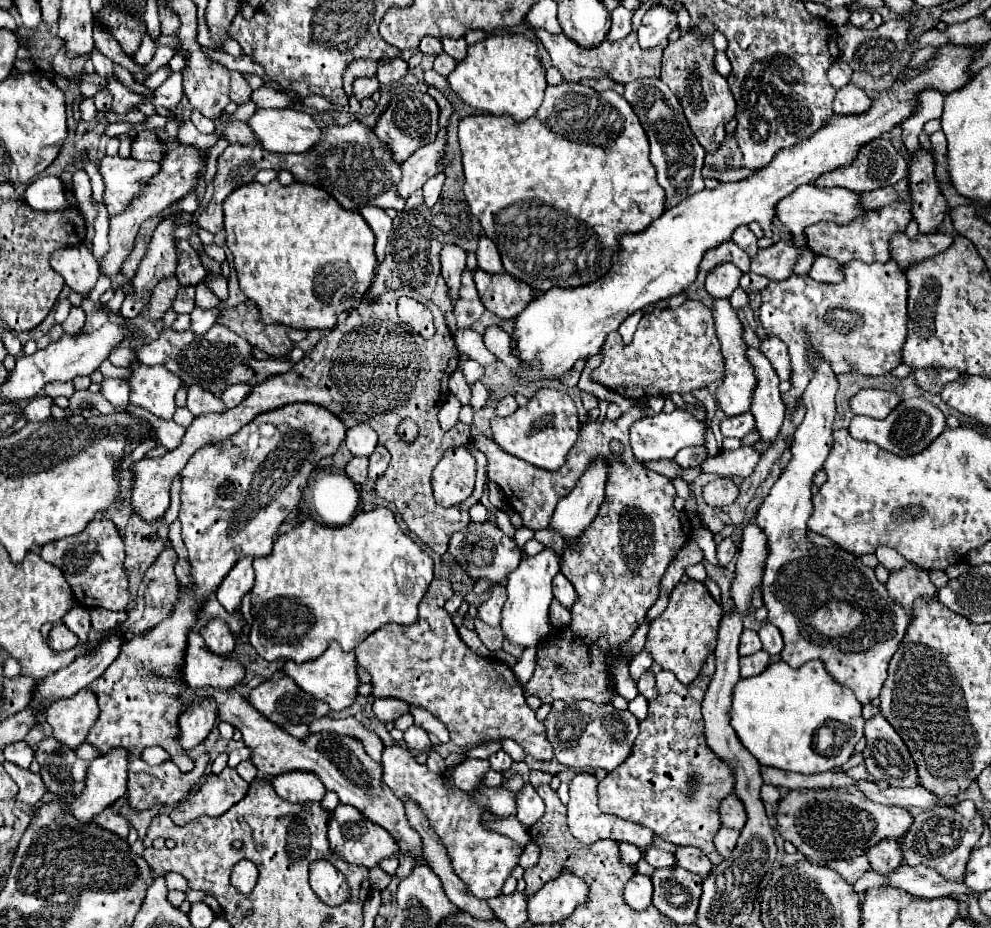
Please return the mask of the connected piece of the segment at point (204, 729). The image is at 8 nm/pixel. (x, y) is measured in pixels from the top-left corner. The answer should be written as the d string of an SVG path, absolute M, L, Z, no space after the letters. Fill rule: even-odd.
M200 702L198 706L186 708L178 718L178 744L192 748L204 742L216 724L216 706L214 702Z

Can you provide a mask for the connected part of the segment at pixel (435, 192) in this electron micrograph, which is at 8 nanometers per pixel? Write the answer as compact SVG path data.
M440 172L440 174L432 176L432 178L424 184L422 192L424 192L424 202L426 202L426 206L428 206L428 208L432 208L432 206L438 202L438 198L440 198L440 194L442 194L444 180L446 180L446 176Z

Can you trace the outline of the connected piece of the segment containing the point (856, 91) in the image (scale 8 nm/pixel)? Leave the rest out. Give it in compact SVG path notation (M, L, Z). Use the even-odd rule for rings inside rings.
M846 84L836 92L834 98L834 112L840 116L852 116L852 114L866 114L872 106L872 100L864 94L862 88L856 84Z

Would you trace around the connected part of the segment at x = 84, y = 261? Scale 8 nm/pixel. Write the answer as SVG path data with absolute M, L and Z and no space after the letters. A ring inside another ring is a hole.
M86 244L58 248L50 258L50 266L58 274L62 274L64 282L72 290L76 290L82 296L86 296L90 292L90 288L96 284L96 280L100 276L98 262Z

